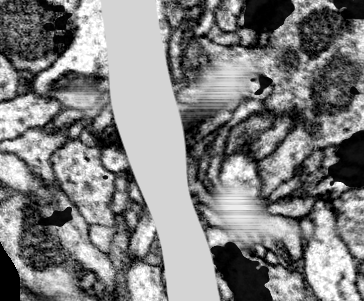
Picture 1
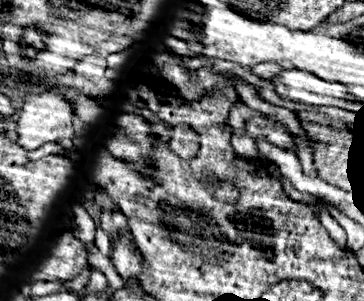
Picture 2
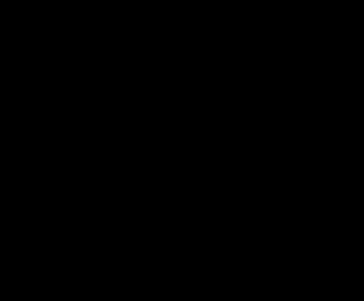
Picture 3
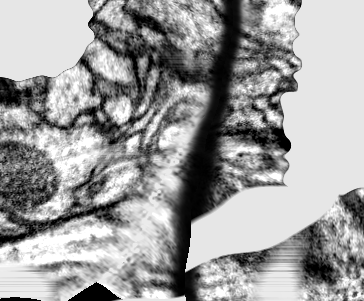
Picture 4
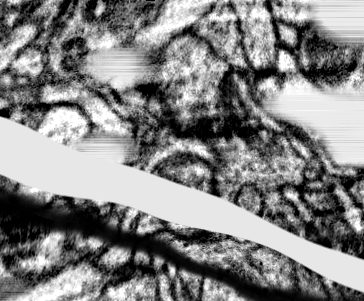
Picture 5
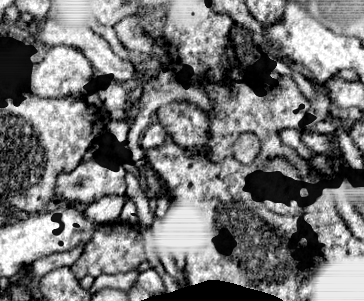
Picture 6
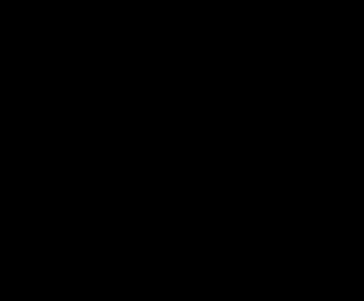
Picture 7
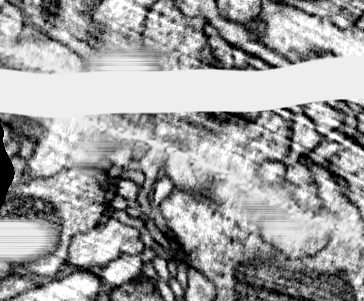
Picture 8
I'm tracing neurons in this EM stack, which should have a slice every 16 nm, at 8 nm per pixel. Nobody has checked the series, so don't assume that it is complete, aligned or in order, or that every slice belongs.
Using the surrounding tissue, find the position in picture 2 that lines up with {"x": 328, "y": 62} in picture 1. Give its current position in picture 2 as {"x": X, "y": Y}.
{"x": 222, "y": 233}

